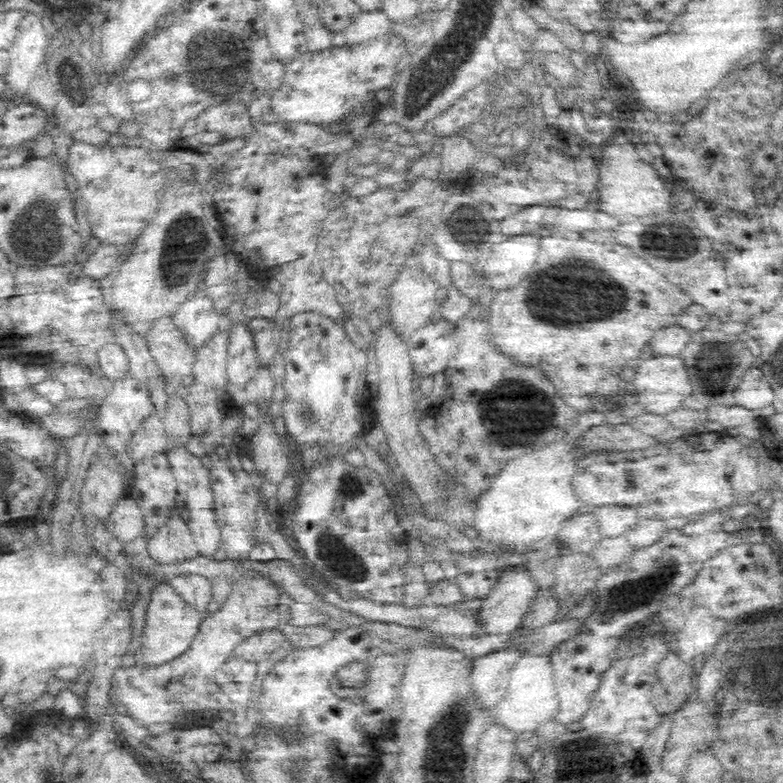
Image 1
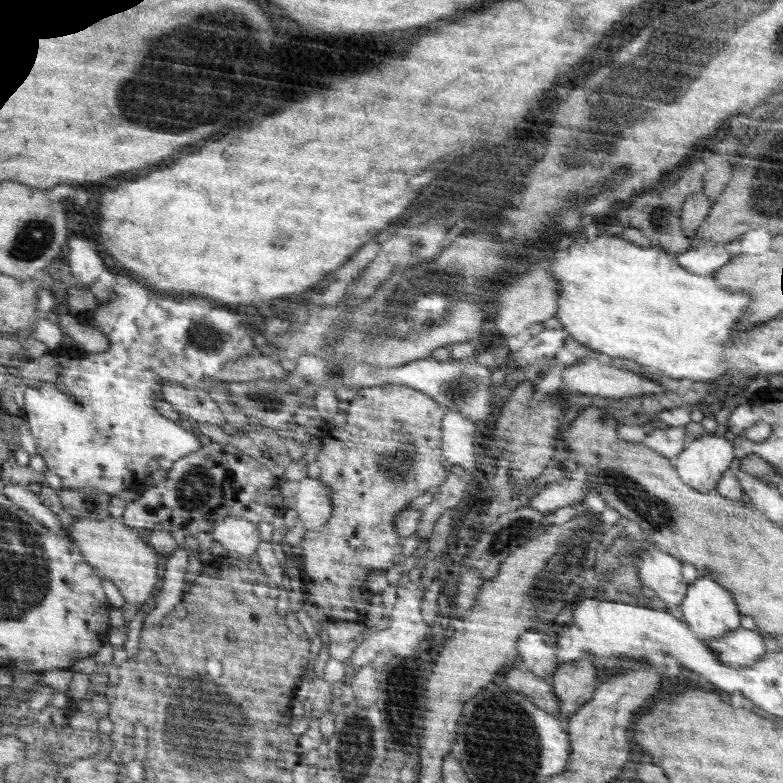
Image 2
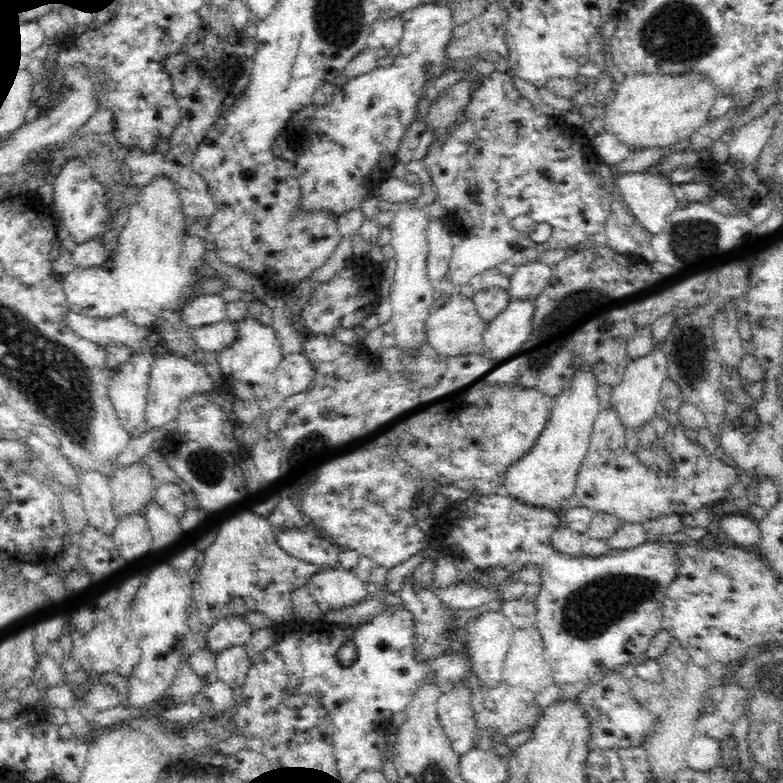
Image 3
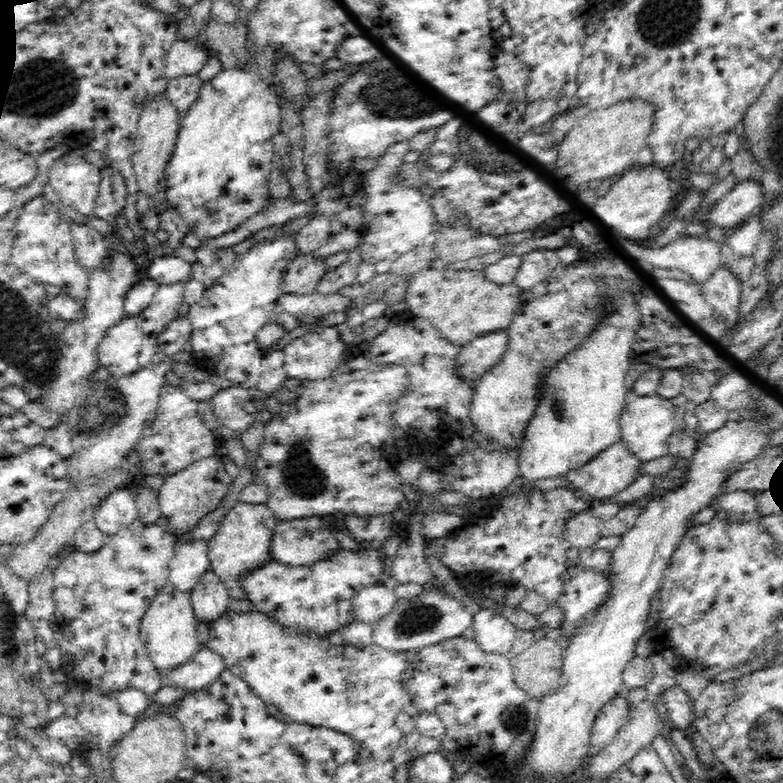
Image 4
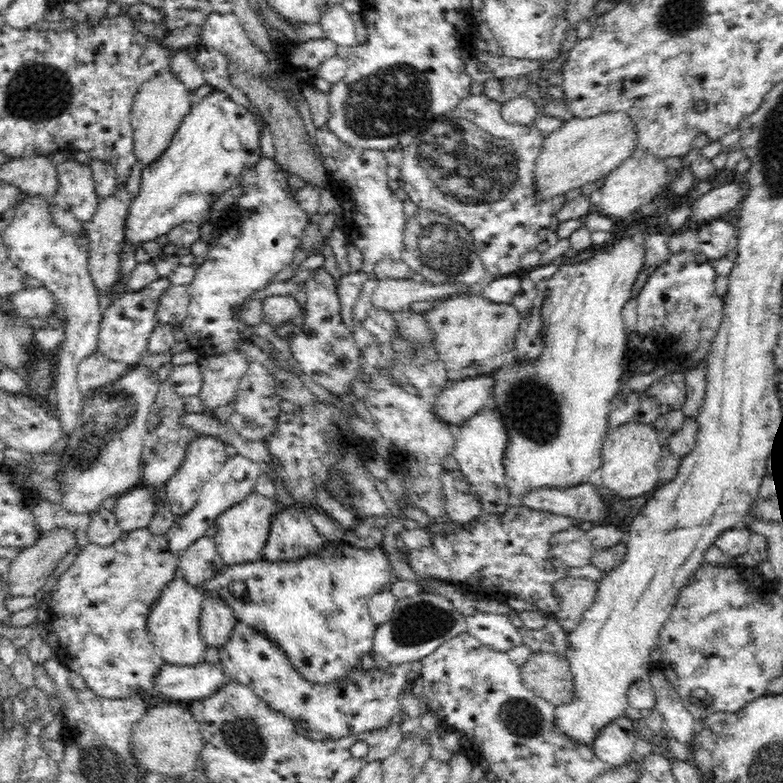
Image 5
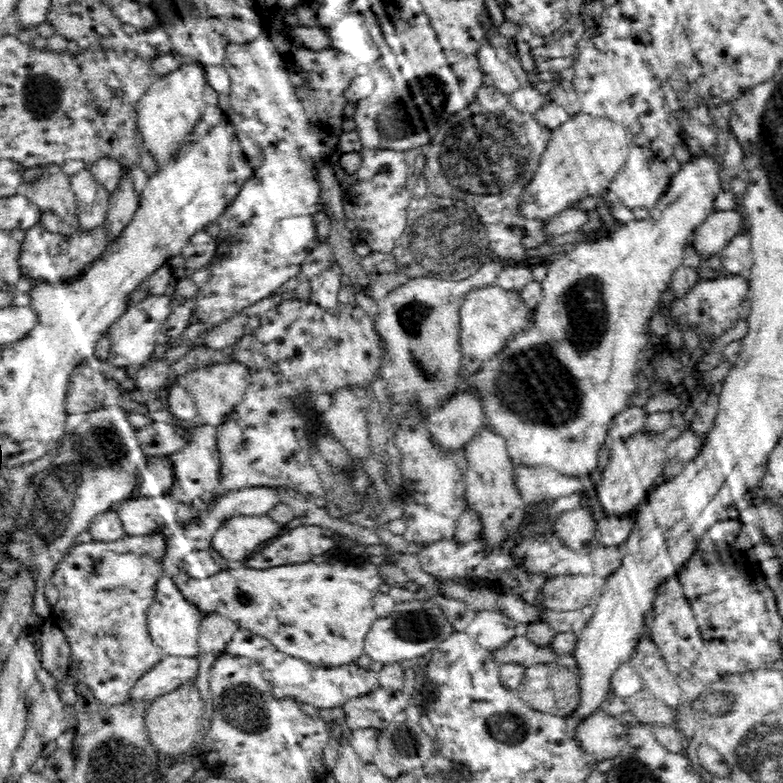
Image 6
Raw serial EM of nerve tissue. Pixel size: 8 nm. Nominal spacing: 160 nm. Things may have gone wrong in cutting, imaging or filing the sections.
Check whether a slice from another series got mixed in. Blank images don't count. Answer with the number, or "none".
2

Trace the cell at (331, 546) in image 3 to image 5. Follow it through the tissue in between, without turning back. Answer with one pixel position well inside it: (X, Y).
(293, 534)

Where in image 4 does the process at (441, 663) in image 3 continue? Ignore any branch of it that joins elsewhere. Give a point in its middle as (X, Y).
(360, 692)

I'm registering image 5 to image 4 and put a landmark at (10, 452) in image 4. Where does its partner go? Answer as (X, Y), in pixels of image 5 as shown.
(24, 456)

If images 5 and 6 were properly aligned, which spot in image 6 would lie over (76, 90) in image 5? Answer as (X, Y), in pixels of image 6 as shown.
(82, 96)

